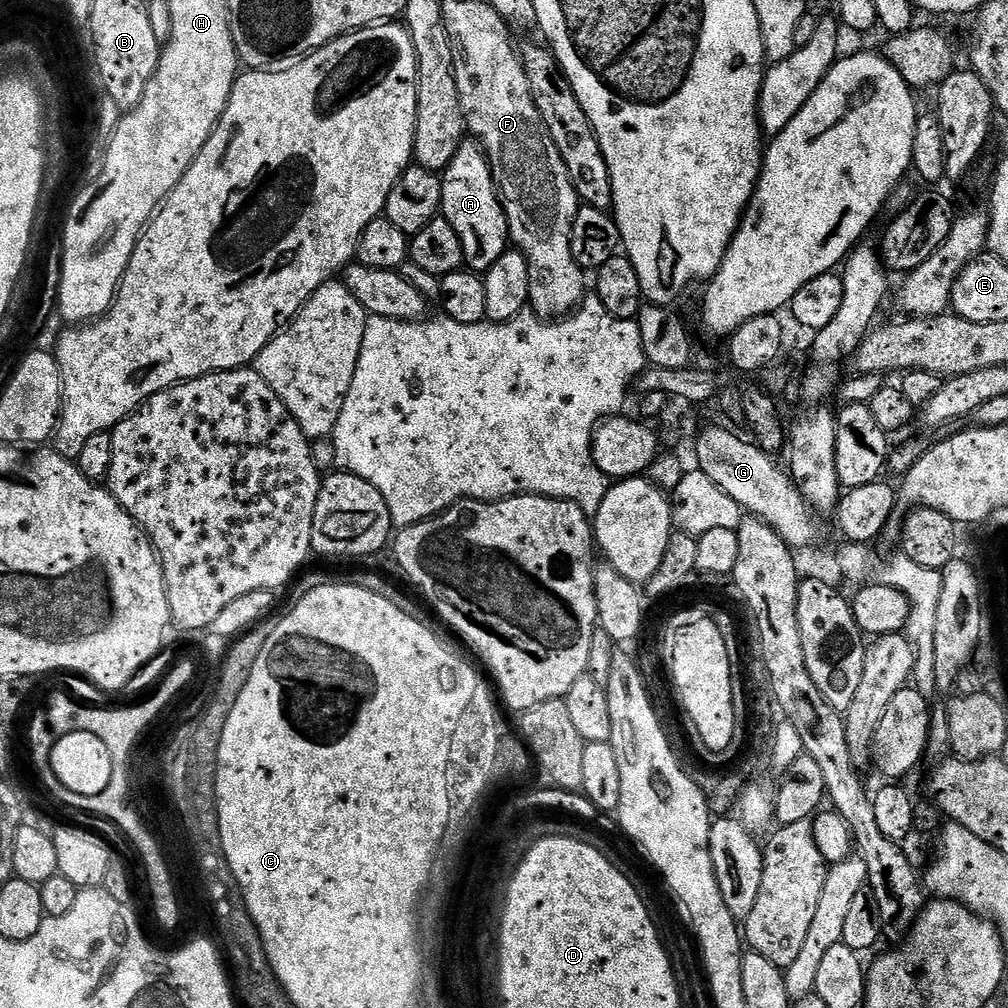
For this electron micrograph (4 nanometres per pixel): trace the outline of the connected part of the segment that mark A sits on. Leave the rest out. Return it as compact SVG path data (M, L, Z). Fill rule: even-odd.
M468 138L456 147L456 153L442 170L442 198L440 212L443 219L454 226L458 242L462 246L464 264L471 271L483 274L494 264L501 263L504 247L509 247L508 219L500 204L500 195L496 193L496 184L492 181L492 171L483 148L475 139Z

